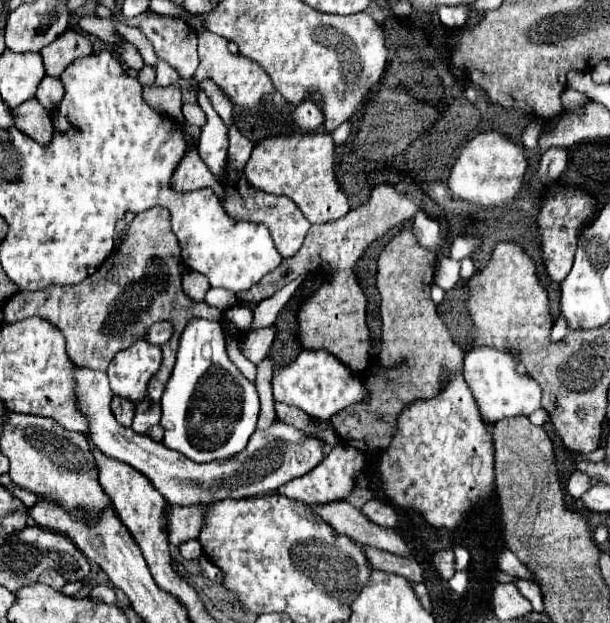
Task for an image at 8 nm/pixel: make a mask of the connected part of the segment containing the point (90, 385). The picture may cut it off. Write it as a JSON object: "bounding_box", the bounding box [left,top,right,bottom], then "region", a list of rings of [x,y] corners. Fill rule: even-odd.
{"bounding_box":[73,366,325,506],"region":[[[73,366],[73,390],[77,396],[79,412],[85,414],[89,424],[89,442],[105,456],[119,462],[127,462],[141,474],[149,478],[157,492],[161,492],[169,504],[175,506],[193,506],[193,504],[211,504],[225,498],[249,498],[265,496],[277,490],[281,484],[299,478],[321,464],[325,458],[325,442],[313,434],[305,434],[295,426],[281,422],[279,418],[267,430],[257,430],[247,448],[233,458],[215,460],[209,464],[197,464],[183,454],[163,446],[161,442],[151,440],[145,434],[133,432],[133,428],[123,428],[111,412],[111,388],[105,372],[85,370],[83,366]]]}

